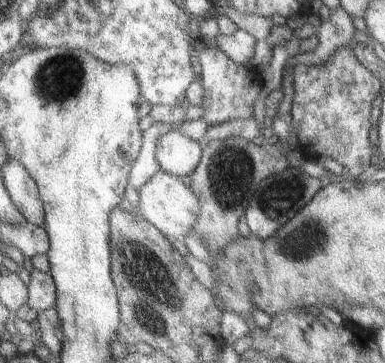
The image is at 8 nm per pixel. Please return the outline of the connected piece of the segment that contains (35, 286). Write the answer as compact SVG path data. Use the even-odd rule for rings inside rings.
M35 268L31 273L23 274L26 284L26 304L37 313L54 305L54 283L49 272L40 272Z

